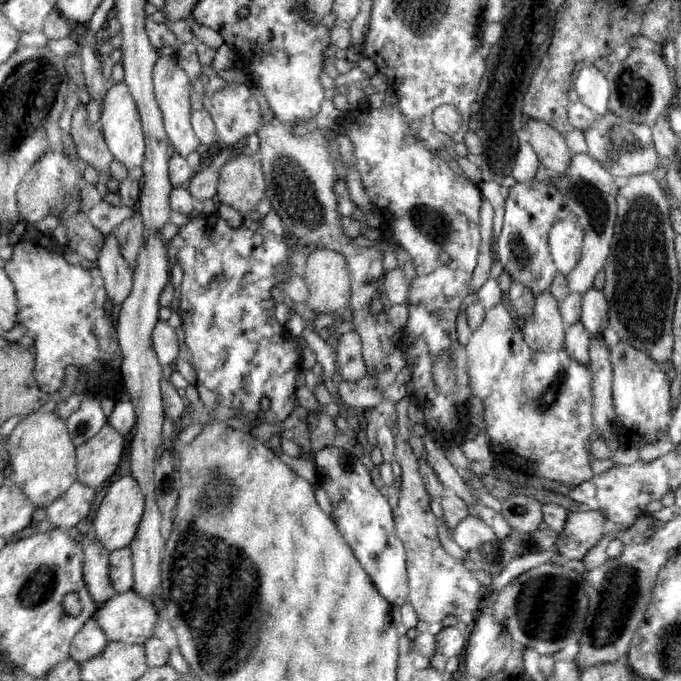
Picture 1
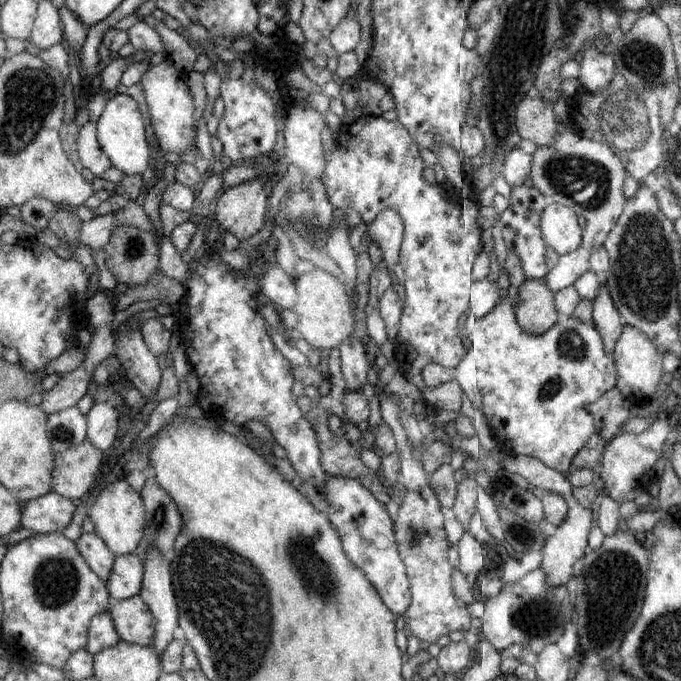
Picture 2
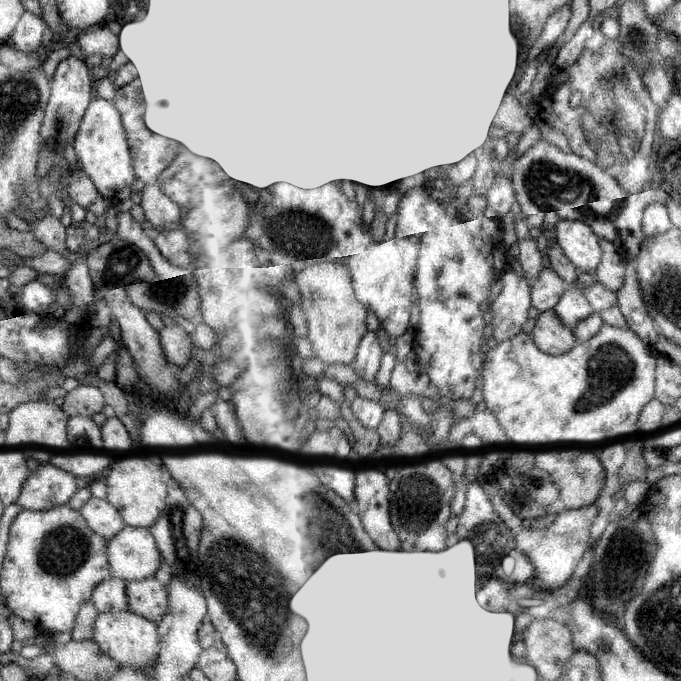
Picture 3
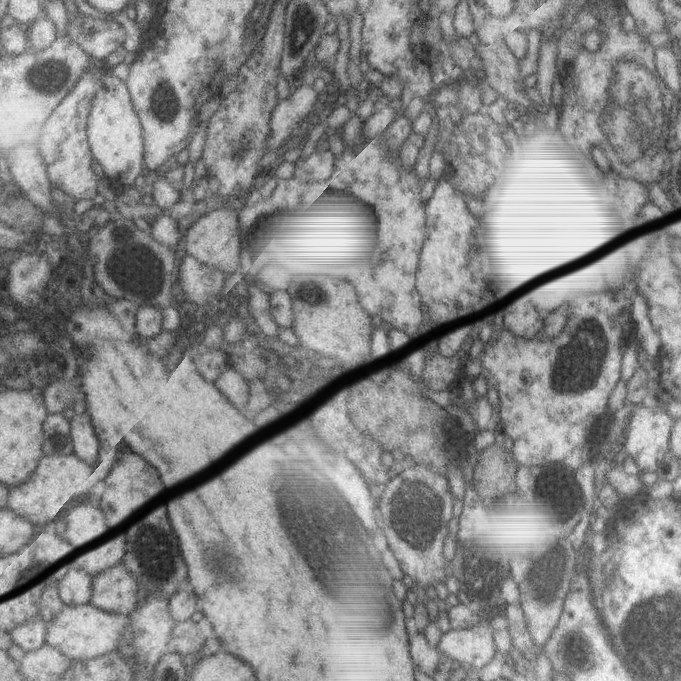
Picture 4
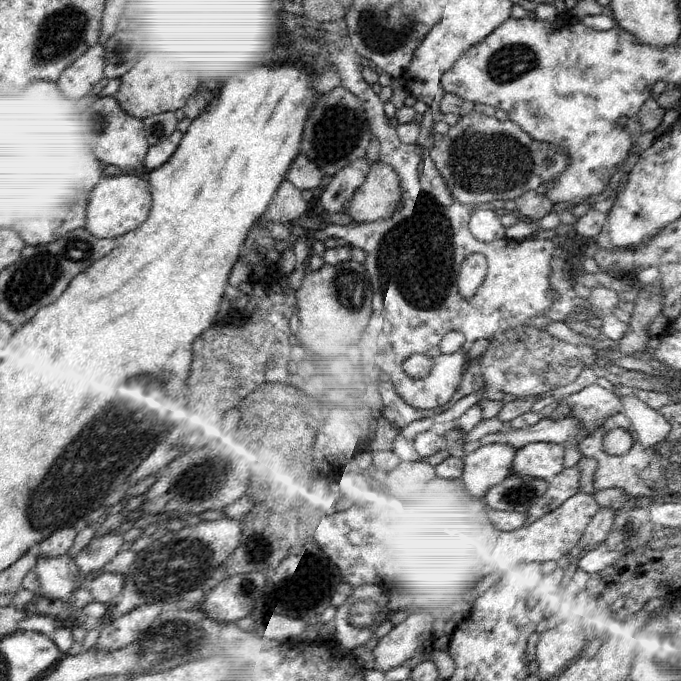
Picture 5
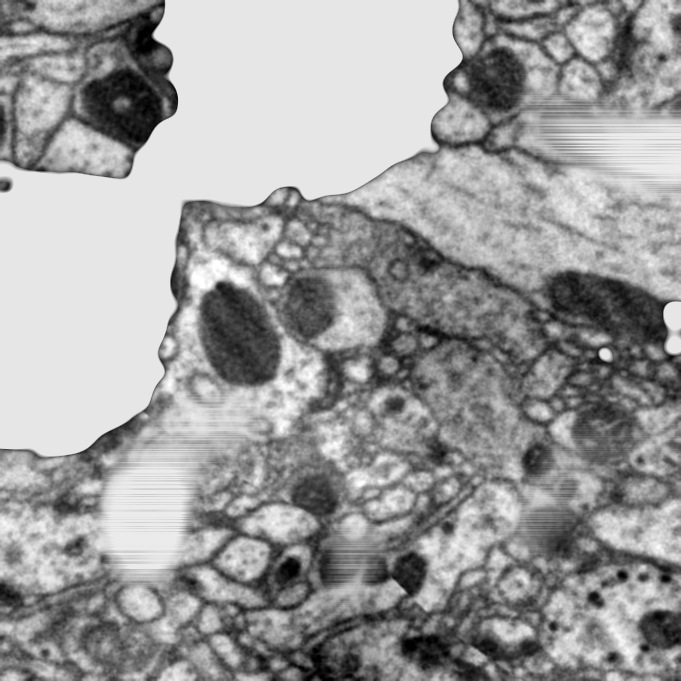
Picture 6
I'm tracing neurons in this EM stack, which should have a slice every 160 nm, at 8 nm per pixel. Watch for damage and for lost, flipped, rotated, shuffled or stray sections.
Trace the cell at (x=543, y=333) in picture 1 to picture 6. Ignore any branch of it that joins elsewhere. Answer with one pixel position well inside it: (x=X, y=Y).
(x=394, y=501)

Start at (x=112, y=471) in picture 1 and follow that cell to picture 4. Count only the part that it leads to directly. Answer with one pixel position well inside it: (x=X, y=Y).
(x=60, y=483)

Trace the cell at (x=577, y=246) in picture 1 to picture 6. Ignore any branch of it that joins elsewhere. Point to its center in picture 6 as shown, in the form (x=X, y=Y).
(x=244, y=557)

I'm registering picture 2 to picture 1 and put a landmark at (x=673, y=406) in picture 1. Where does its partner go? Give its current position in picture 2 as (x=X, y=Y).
(x=676, y=377)

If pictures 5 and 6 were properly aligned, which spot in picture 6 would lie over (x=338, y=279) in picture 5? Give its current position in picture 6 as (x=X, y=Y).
(x=307, y=293)

